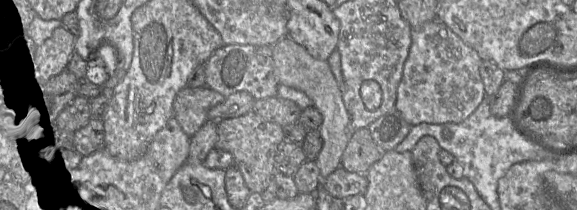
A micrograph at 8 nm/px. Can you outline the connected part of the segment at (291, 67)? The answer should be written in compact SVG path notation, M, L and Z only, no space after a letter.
M288 35L272 46L275 76L281 85L286 85L305 93L323 117L319 129L323 147L316 159L320 178L324 180L341 166L343 153L350 140L350 116L342 98L342 91L330 65L325 60L317 60L307 50Z

